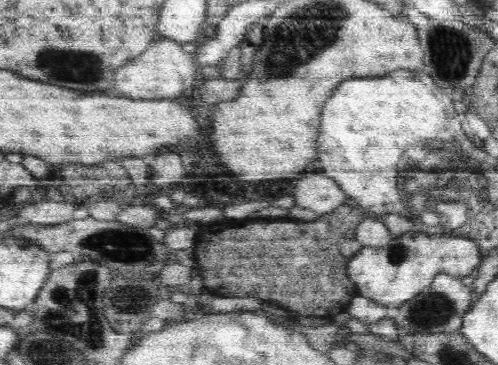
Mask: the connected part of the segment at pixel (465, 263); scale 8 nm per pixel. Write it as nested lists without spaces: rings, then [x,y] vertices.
[[[419,230],[404,232],[402,236],[392,238],[383,247],[362,247],[352,260],[345,264],[348,280],[358,287],[359,294],[384,306],[402,306],[406,300],[418,296],[424,288],[432,284],[433,278],[440,273],[462,278],[475,273],[482,262],[479,245],[466,236],[452,236],[451,234],[428,234]]]

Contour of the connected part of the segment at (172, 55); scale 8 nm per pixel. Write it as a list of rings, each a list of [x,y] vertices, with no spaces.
[[[156,40],[148,46],[146,52],[136,56],[136,60],[130,60],[128,64],[116,70],[112,94],[126,98],[146,98],[146,100],[156,98],[183,100],[178,94],[188,92],[190,84],[194,82],[194,76],[200,76],[198,72],[199,65],[194,55],[184,52],[180,43],[174,40]]]

